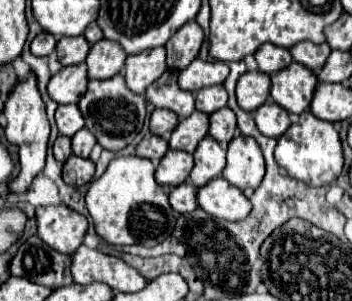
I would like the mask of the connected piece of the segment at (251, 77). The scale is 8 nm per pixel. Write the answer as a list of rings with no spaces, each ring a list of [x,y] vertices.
[[[245,72],[237,82],[237,102],[243,110],[253,112],[269,98],[271,80],[265,72]]]

